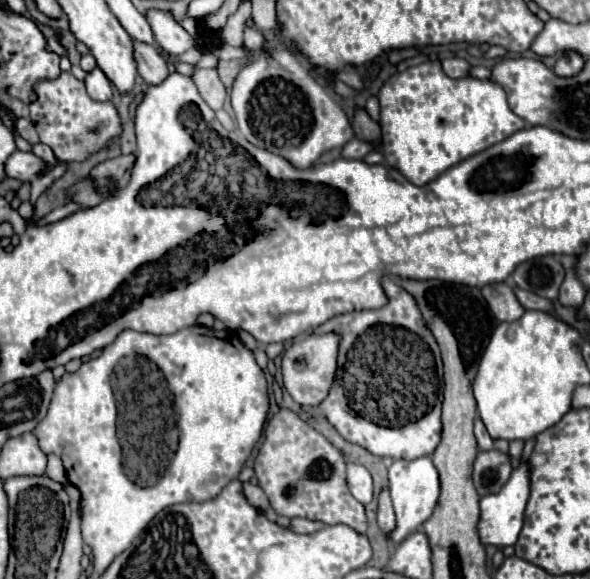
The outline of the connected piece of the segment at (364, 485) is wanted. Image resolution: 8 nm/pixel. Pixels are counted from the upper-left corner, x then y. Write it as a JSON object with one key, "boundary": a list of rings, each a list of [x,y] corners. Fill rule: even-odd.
{"boundary":[[[350,462],[346,466],[346,482],[348,482],[348,490],[358,502],[368,504],[372,500],[372,476],[362,464]]]}

